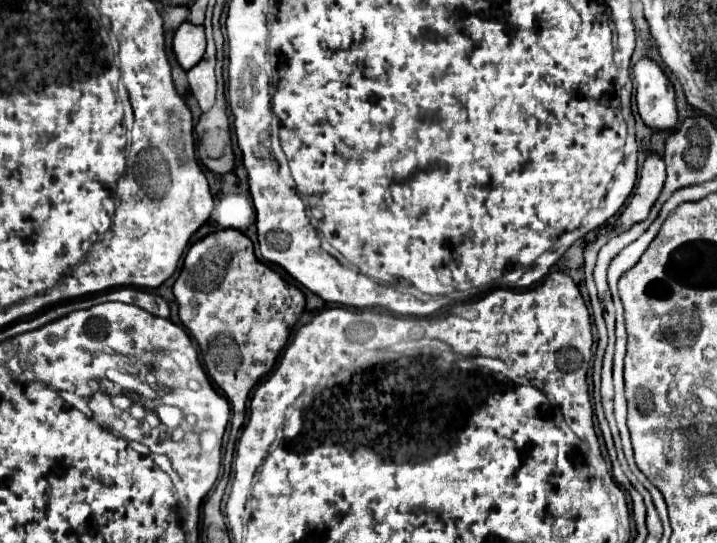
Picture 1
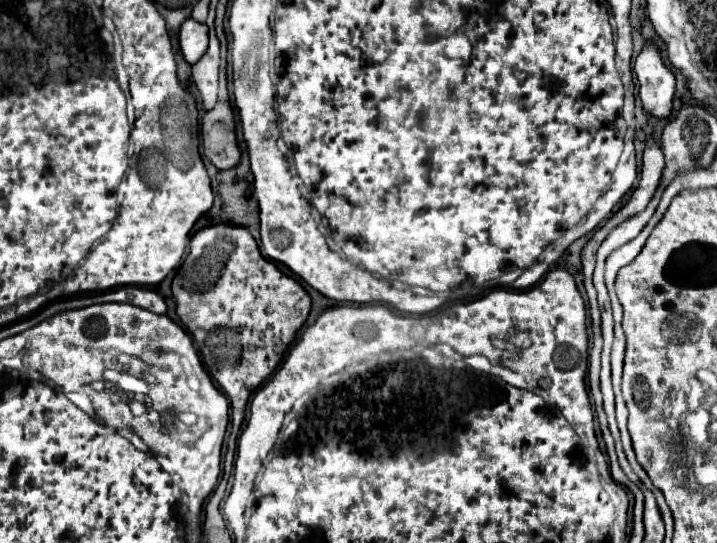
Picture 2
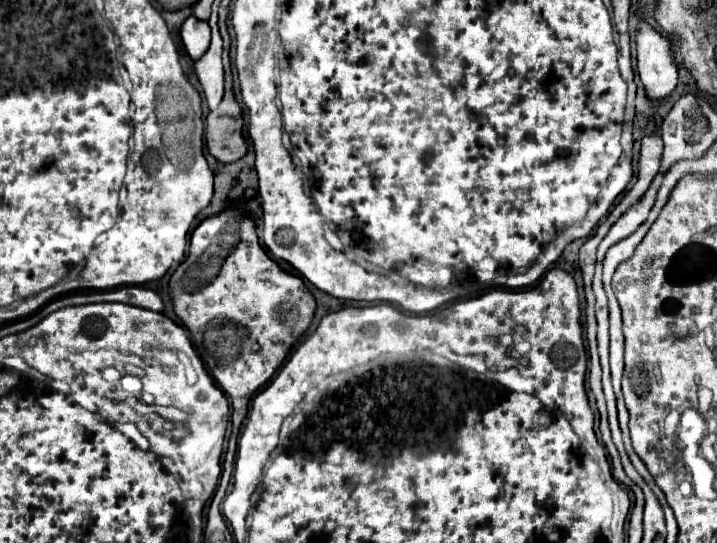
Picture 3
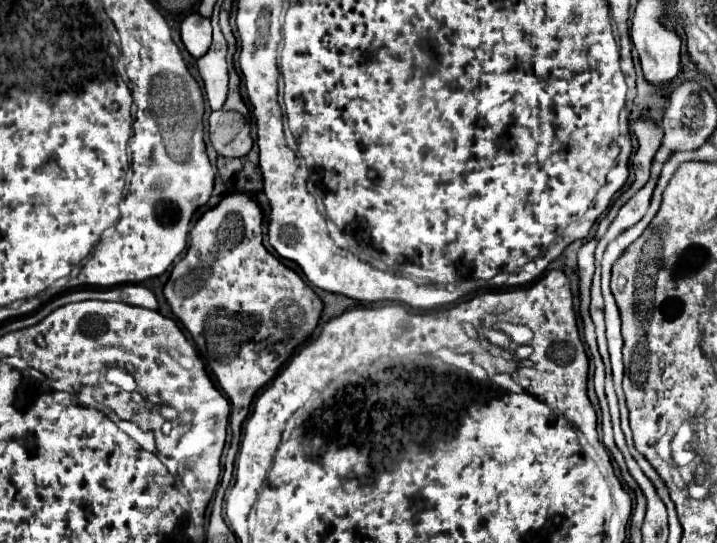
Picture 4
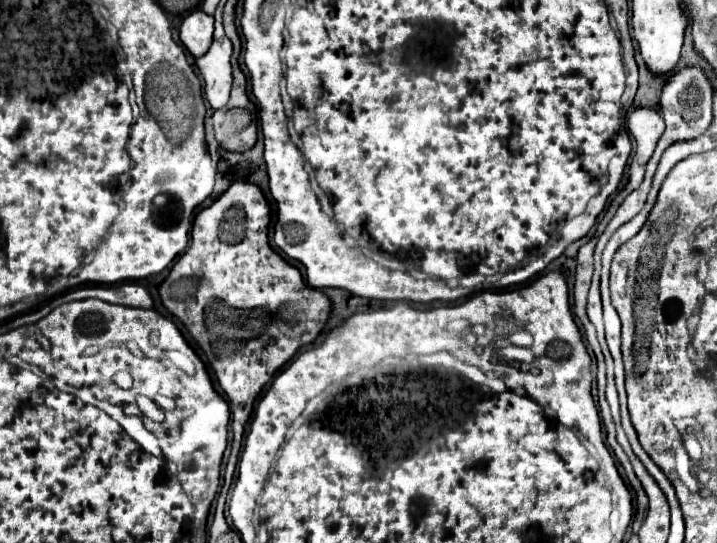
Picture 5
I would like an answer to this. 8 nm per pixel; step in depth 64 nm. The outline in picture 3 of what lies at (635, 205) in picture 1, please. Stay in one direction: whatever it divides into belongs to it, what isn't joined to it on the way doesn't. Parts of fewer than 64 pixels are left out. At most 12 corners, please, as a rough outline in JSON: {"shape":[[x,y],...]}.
{"shape":[[642,138],[638,180],[596,234],[598,240],[642,200],[660,170],[662,138]]}

